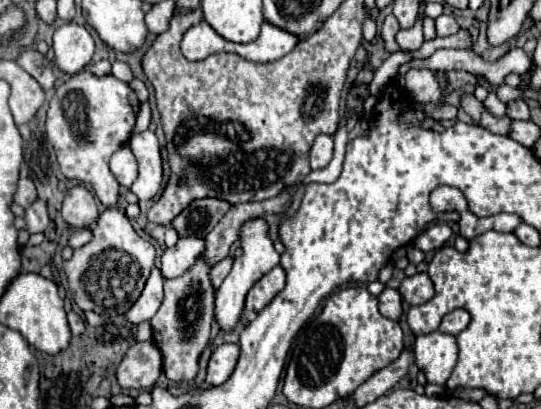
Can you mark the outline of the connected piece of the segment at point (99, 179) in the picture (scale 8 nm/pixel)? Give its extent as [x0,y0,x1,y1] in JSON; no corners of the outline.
[45,70,137,208]

